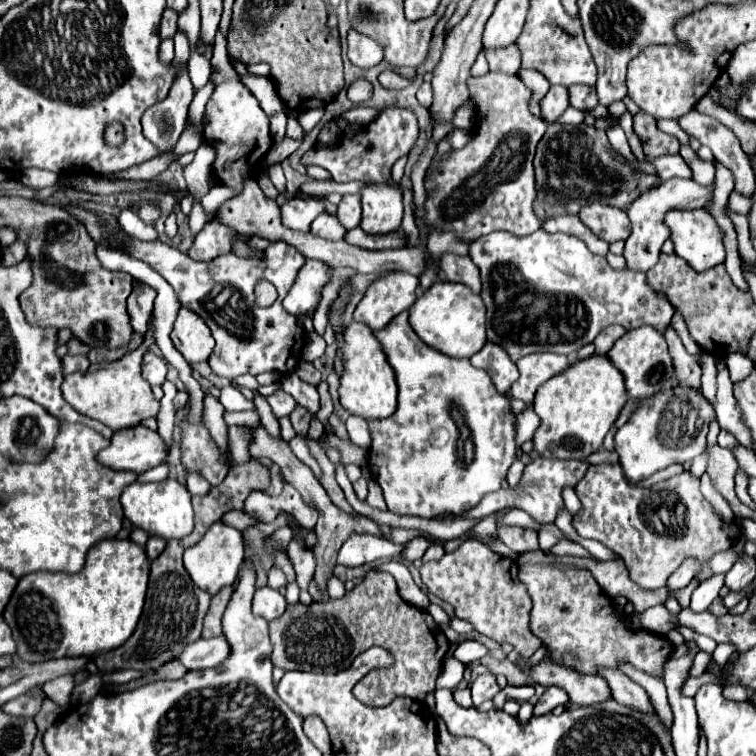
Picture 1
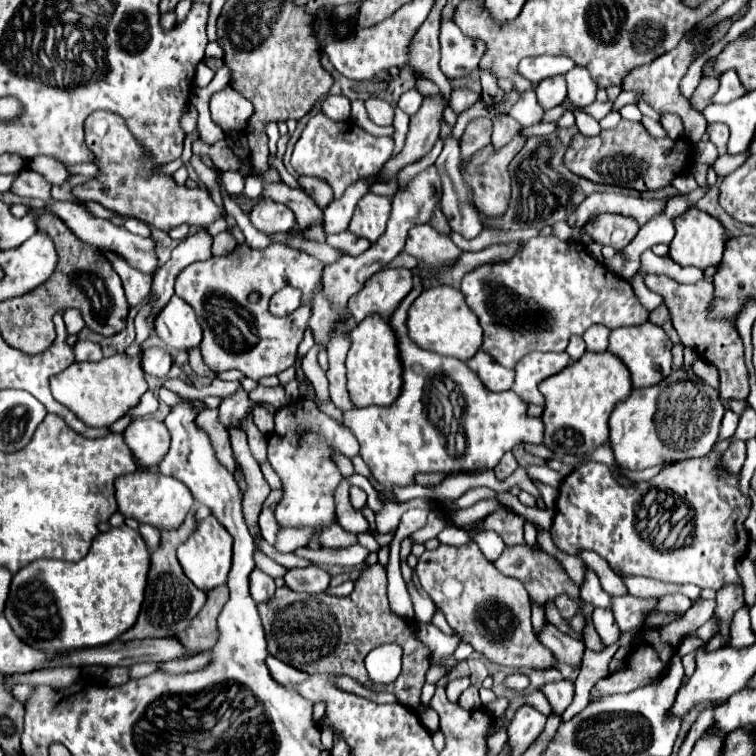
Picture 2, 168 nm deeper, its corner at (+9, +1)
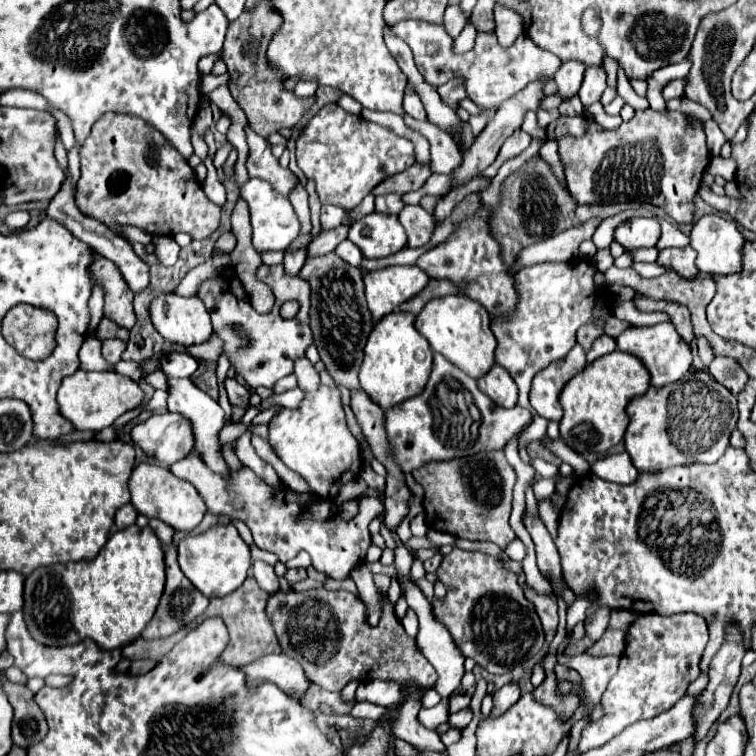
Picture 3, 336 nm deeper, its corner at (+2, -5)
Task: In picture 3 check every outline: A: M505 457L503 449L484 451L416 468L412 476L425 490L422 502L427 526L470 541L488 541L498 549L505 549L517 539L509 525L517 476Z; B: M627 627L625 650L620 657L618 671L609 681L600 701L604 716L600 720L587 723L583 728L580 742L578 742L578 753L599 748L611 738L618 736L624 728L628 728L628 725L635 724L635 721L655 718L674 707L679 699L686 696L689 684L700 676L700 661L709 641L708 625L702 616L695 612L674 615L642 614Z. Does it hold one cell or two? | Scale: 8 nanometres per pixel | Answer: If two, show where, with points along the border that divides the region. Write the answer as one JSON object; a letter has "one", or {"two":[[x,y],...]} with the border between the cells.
{"A":"one","B":"one"}

